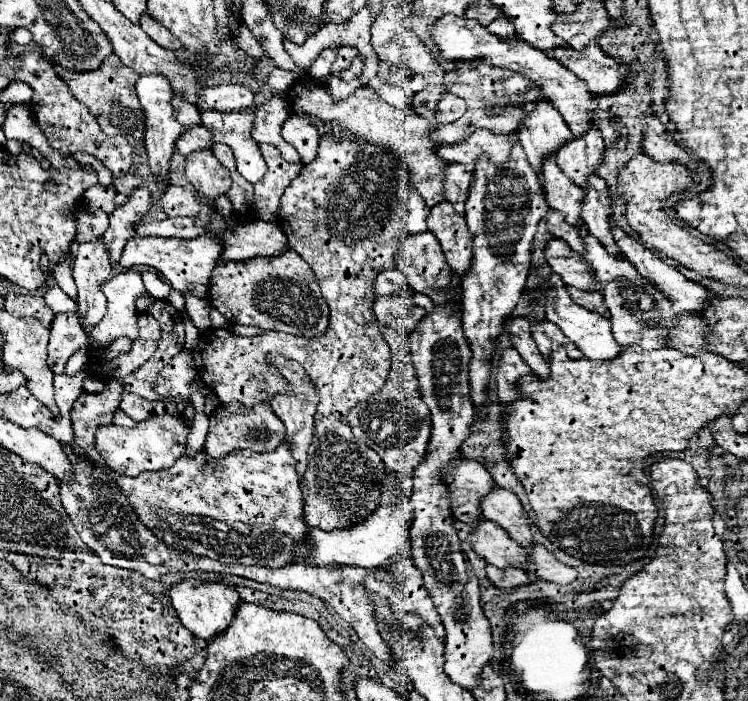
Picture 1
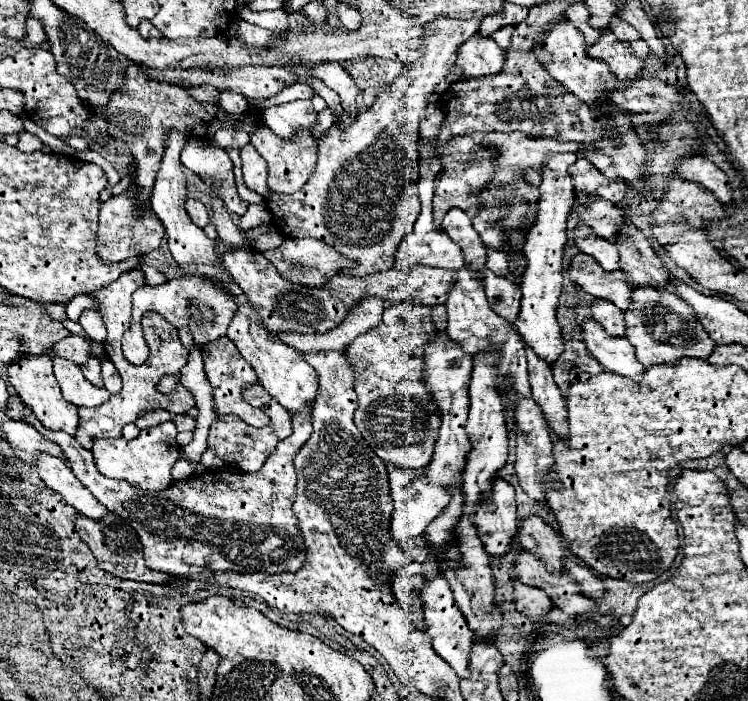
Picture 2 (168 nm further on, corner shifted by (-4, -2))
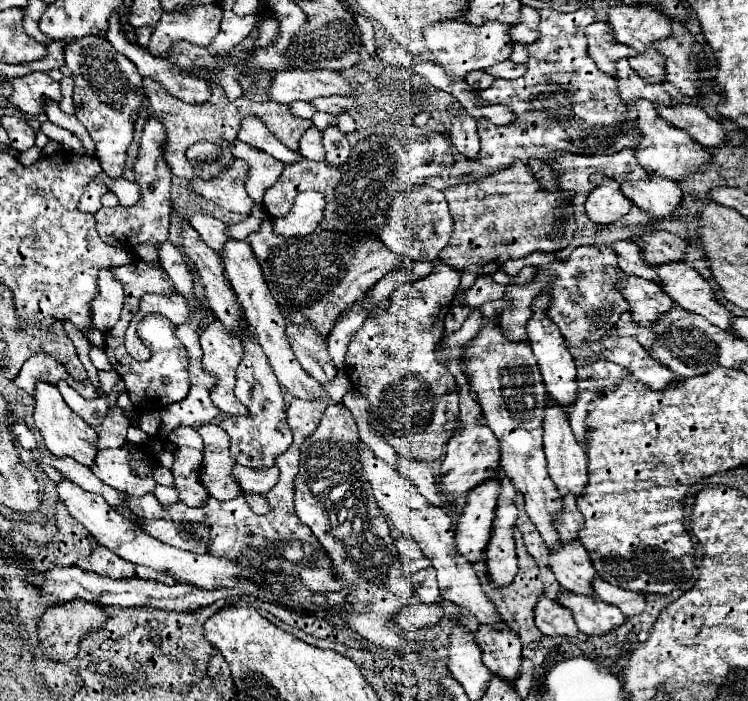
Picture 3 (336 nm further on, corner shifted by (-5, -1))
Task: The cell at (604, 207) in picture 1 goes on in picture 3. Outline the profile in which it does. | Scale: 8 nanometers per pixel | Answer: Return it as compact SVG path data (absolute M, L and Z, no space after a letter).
M658 266L656 272L662 278L662 286L670 298L674 298L684 310L702 314L708 322L720 330L728 330L732 314L716 300L716 294L708 280L704 280L694 268L684 266Z

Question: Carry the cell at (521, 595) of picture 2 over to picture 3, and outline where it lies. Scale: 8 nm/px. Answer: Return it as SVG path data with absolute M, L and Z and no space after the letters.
M540 598L536 604L536 626L544 636L566 636L578 640L588 638L578 630L572 612L548 598Z

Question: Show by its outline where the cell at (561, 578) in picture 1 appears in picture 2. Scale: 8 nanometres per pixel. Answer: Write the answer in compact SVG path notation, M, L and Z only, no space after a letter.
M565 559L563 565L565 565L567 573L569 573L573 579L577 579L577 585L579 585L579 589L581 589L581 593L583 593L585 597L599 599L599 597L603 595L605 585L601 583L599 577L595 577L595 575L589 571L589 567L577 565L575 561L567 561L567 559Z

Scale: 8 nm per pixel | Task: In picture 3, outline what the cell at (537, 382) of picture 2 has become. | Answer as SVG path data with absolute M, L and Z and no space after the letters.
M548 398L548 406L544 408L544 414L546 414L544 416L544 452L548 458L548 474L562 496L566 494L582 496L588 484L588 456L584 448L576 442L566 414L550 398Z

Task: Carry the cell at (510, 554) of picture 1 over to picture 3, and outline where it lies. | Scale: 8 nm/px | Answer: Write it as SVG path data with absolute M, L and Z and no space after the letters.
M564 590L558 602L574 612L574 620L586 636L604 636L626 622L626 616L616 606L604 604L598 598L584 598Z

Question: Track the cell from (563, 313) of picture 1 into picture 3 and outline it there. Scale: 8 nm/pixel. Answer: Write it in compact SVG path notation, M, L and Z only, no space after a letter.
M610 334L602 342L604 358L612 360L630 370L630 376L642 380L652 390L666 390L670 384L678 382L680 376L674 374L670 368L654 360L636 338L622 338Z

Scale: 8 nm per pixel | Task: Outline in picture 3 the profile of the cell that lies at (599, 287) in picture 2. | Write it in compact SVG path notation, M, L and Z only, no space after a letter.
M626 276L620 282L620 290L624 298L628 298L632 318L636 318L640 326L650 328L660 318L660 314L666 314L678 306L668 294L664 294L664 288L658 282L646 278Z

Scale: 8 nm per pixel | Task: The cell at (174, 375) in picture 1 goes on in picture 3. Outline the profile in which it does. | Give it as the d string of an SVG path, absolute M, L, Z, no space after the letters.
M176 448L172 464L174 488L178 490L178 500L190 508L200 508L206 504L208 494L200 482L200 466L202 466L202 452L194 448Z

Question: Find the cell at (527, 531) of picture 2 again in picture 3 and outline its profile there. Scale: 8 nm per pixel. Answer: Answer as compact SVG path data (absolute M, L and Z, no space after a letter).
M580 542L560 544L560 550L550 554L550 570L564 590L594 596L592 582L598 578L598 572Z

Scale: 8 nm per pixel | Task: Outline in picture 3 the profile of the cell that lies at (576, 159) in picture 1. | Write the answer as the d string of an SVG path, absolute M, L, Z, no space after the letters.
M592 176L596 188L586 202L586 214L592 222L608 226L630 212L632 202L624 196L622 186L608 176Z

